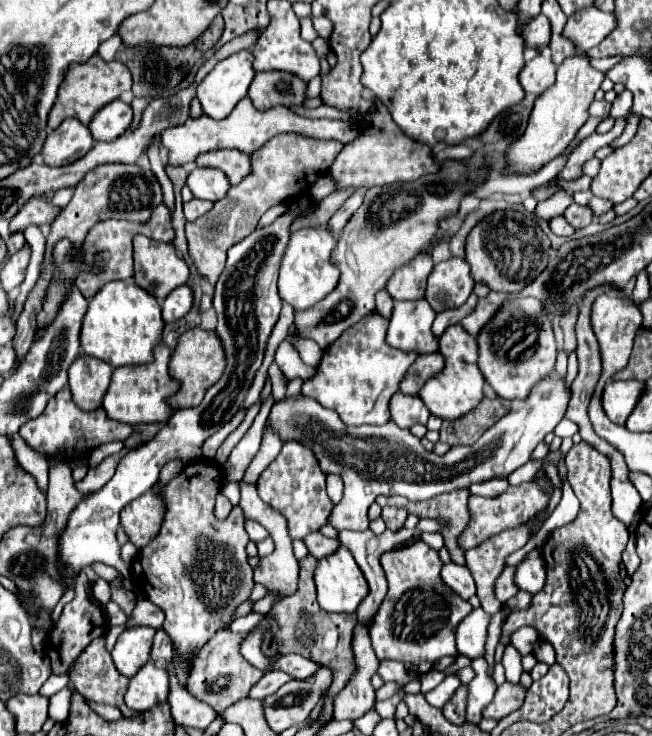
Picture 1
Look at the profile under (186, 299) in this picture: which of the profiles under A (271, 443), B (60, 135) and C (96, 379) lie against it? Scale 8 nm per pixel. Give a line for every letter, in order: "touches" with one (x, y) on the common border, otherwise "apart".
A: apart
B: apart
C: apart

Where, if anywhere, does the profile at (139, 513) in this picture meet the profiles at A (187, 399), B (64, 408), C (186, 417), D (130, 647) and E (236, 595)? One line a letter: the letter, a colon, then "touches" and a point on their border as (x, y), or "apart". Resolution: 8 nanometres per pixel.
A: apart
B: apart
C: touches (131, 501)
D: apart
E: touches (161, 520)

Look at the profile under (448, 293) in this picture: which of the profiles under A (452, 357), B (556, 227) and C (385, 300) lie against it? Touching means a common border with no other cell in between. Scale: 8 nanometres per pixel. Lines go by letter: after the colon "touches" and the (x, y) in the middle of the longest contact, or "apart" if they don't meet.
A: apart
B: apart
C: apart

